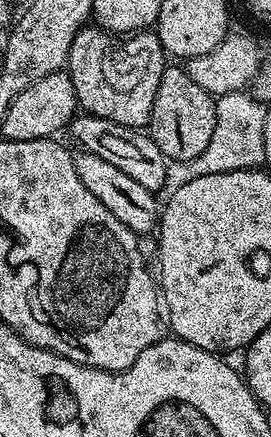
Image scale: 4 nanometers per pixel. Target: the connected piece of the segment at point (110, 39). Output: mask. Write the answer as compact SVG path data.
M98 26L82 28L75 35L65 65L71 74L79 108L86 115L140 130L150 125L153 98L157 98L157 86L161 86L164 67L165 53L154 31L116 34Z

